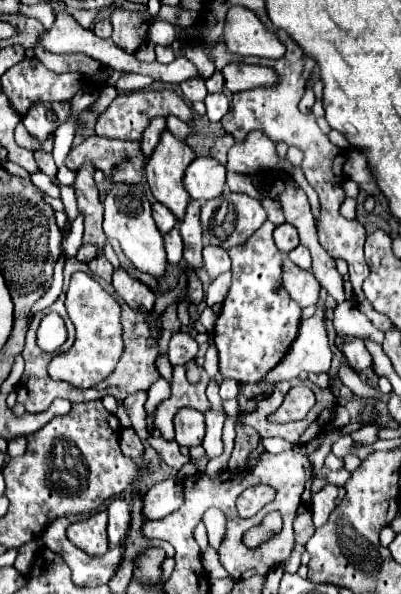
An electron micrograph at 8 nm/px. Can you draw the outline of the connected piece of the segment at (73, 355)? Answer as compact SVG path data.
M81 271L73 275L73 281L69 285L69 297L65 303L69 319L71 321L77 319L73 323L77 329L77 339L67 353L53 357L53 361L49 363L49 375L53 379L67 381L75 387L93 387L103 377L107 377L119 361L123 349L121 323L119 323L121 307L93 277Z

